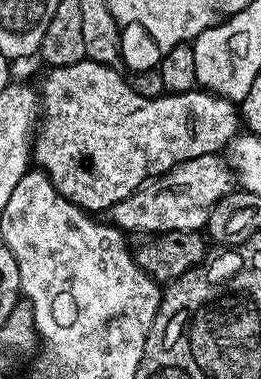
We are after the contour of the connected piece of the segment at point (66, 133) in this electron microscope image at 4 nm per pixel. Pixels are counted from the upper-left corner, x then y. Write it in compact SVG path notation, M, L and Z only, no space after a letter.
M84 60L78 62L77 64L69 64L68 66L53 66L50 67L46 72L47 79L43 82L43 90L41 86L41 106L45 111L45 118L47 114L47 126L40 125L38 127L37 133L33 139L33 162L38 169L42 170L43 173L49 176L49 180L53 184L53 188L57 188L57 192L61 192L61 196L65 196L65 200L69 200L73 204L77 204L82 208L82 210L86 210L88 212L99 212L95 210L103 210L103 212L110 211L110 208L113 204L117 204L121 200L125 200L125 196L129 196L134 190L139 189L140 186L143 185L144 182L153 179L160 178L163 174L167 174L172 170L175 166L180 166L182 162L188 162L191 158L196 158L197 156L205 156L206 154L219 154L224 148L226 148L232 141L235 139L236 134L240 133L241 130L241 114L237 109L236 103L231 102L228 98L223 98L219 94L213 94L209 90L204 90L202 88L196 88L194 90L190 90L189 92L181 92L180 94L169 94L162 93L158 98L146 98L145 96L141 96L138 94L133 87L131 87L130 81L125 77L122 78L121 75L118 74L118 69L115 66L106 66L105 64L101 64L100 62L93 62L90 60Z

